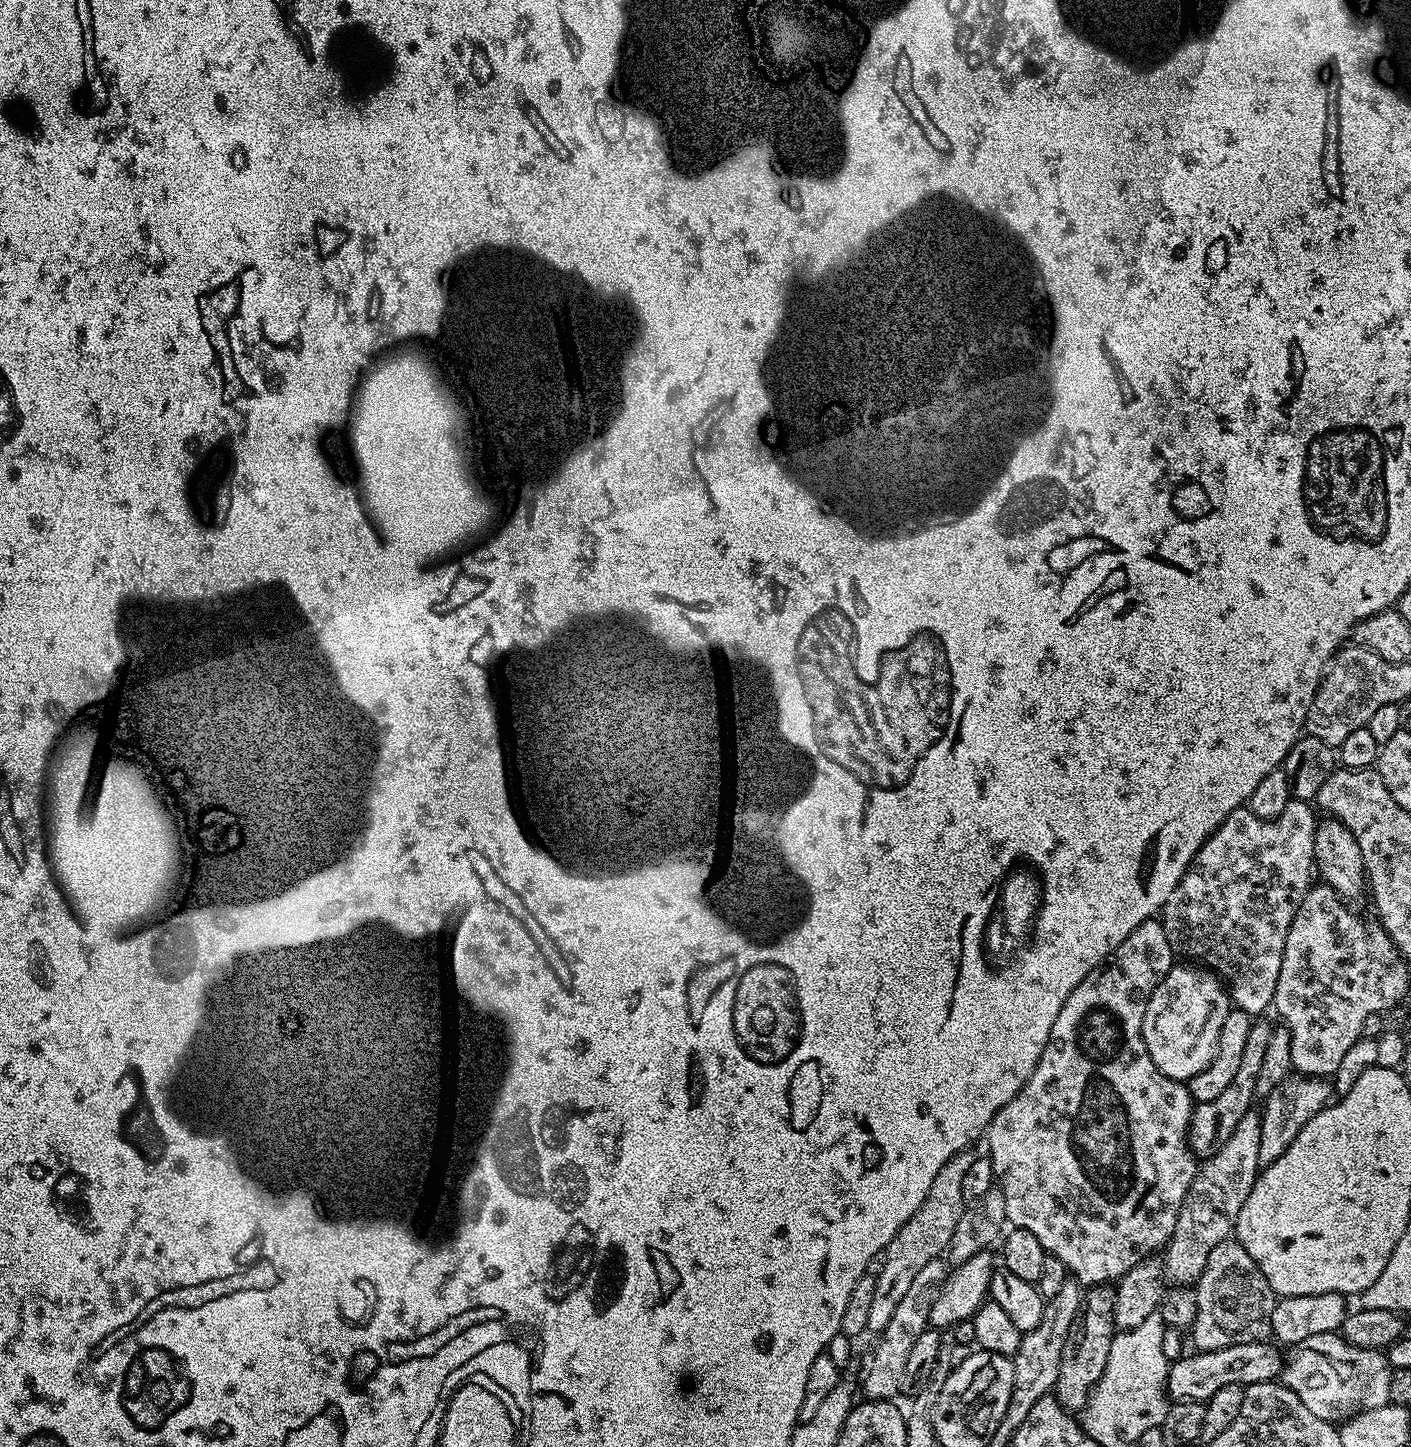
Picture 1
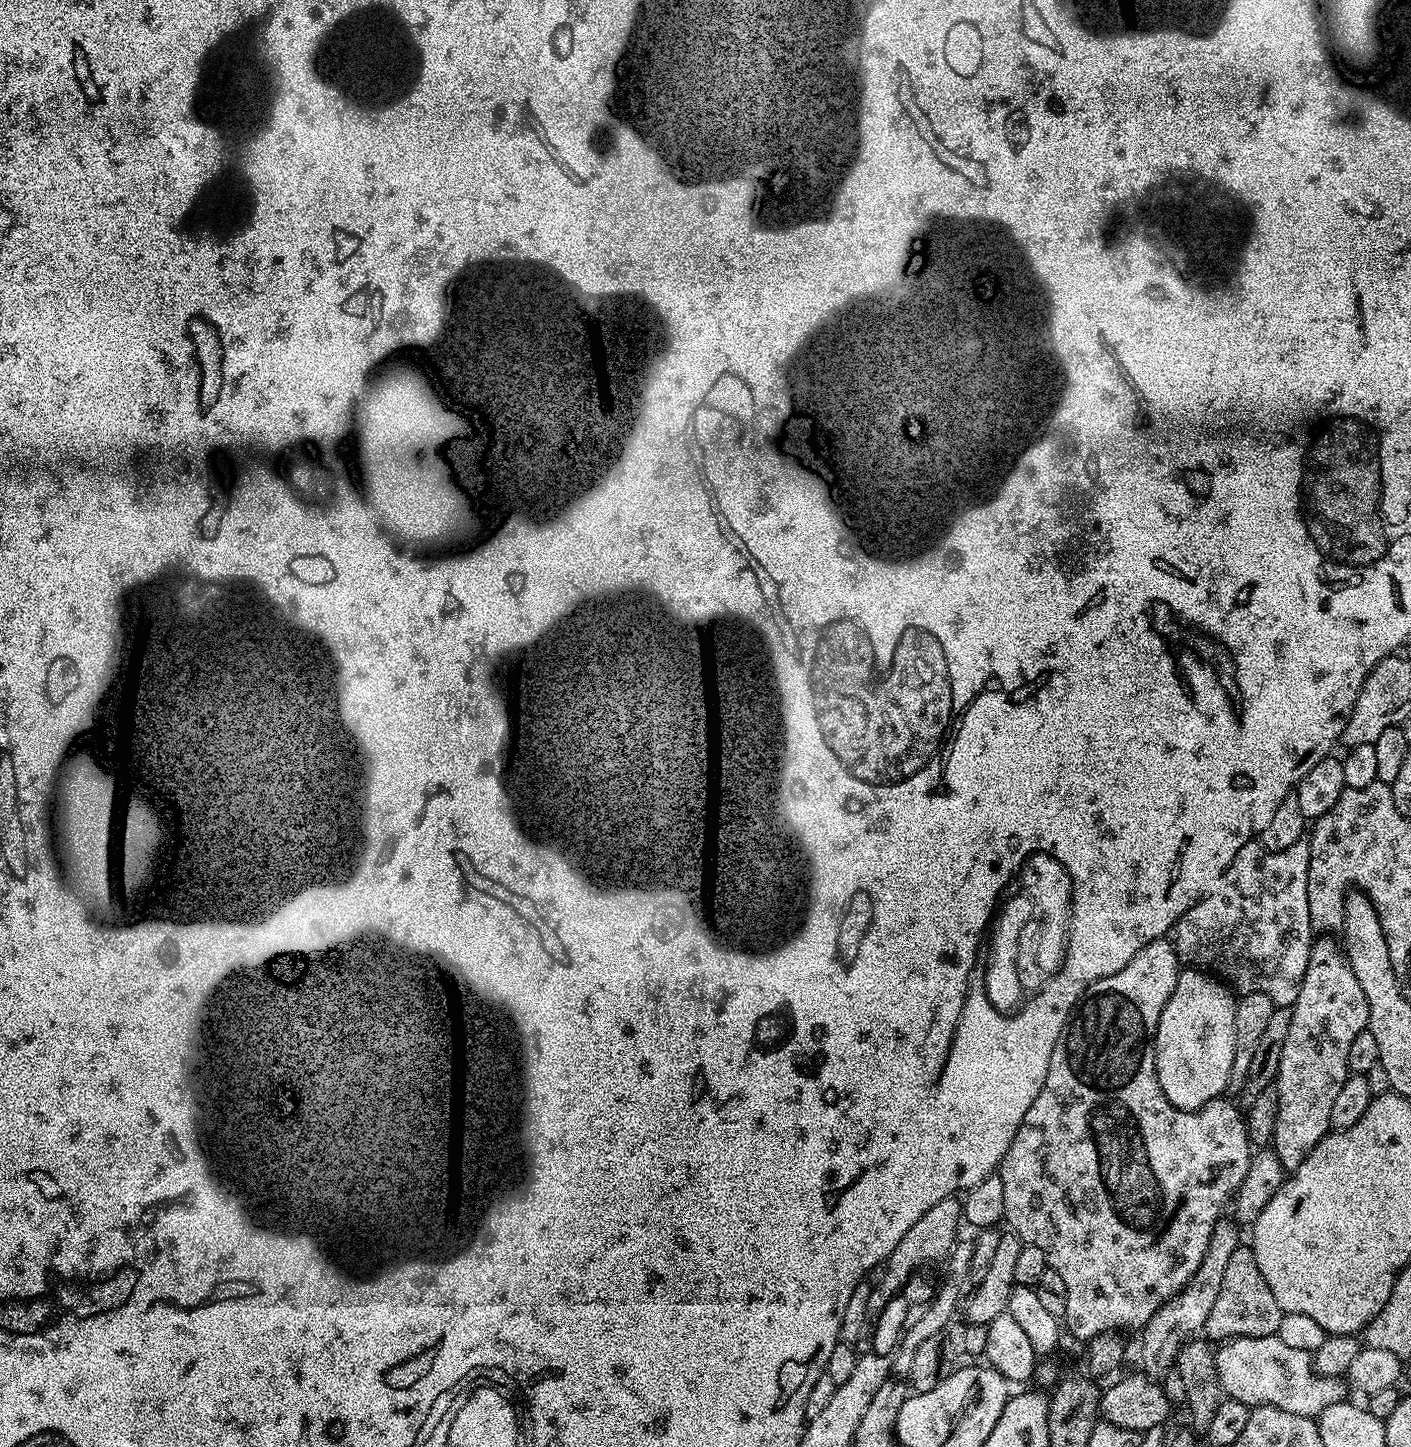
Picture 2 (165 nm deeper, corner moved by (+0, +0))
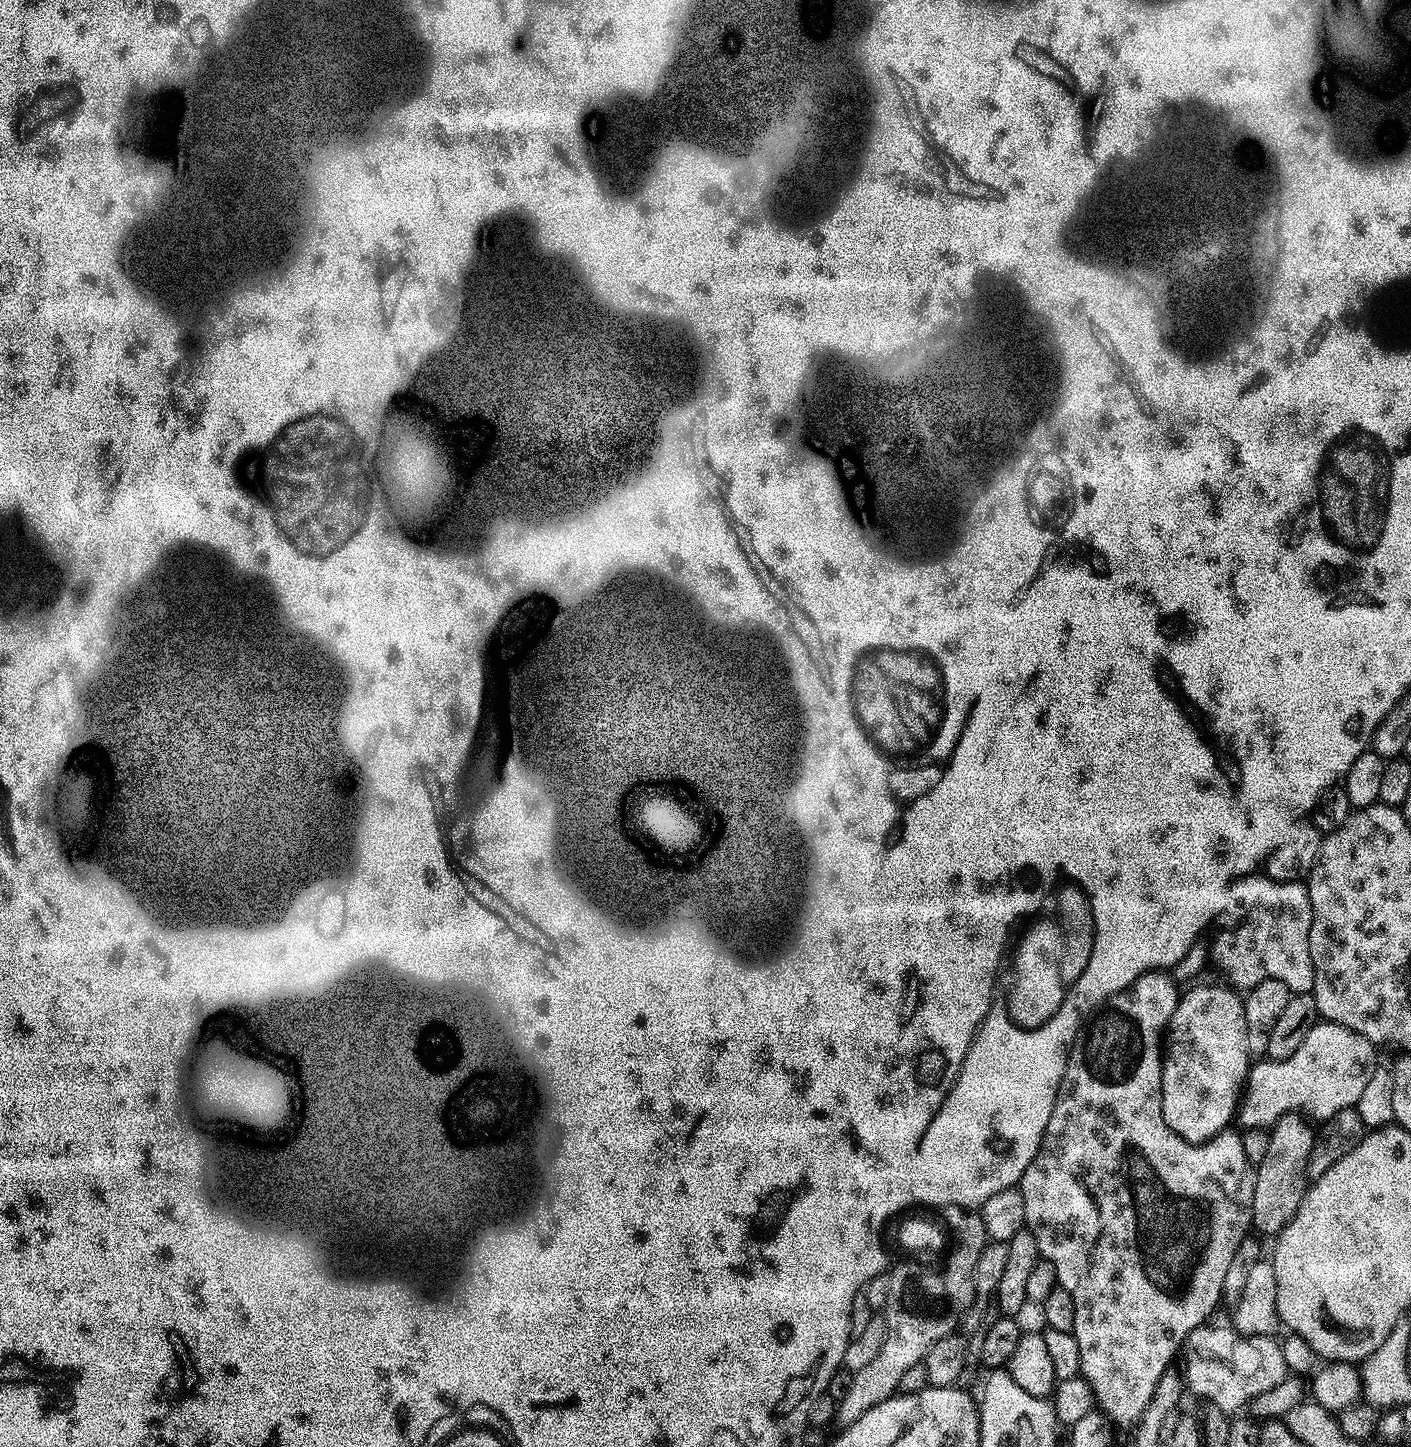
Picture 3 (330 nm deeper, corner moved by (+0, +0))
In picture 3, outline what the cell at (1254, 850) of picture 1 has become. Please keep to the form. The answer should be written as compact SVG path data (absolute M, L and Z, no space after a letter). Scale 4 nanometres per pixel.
M1266 874L1241 876L1228 886L1228 893L1220 905L1220 911L1214 920L1216 933L1212 936L1210 960L1225 976L1227 983L1236 990L1247 990L1258 986L1258 982L1277 980L1286 982L1294 994L1311 993L1314 982L1314 966L1310 962L1310 922L1312 907L1307 887L1301 881L1278 882Z

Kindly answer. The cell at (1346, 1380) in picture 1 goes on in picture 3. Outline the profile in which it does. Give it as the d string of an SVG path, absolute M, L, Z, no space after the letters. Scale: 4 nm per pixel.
M1201 1326L1193 1330L1184 1340L1182 1358L1184 1356L1184 1368L1182 1375L1187 1391L1196 1396L1201 1396L1211 1407L1221 1408L1229 1414L1239 1413L1247 1409L1248 1403L1258 1394L1266 1394L1270 1386L1278 1386L1285 1376L1289 1375L1286 1362L1282 1358L1282 1350L1279 1343L1271 1336L1241 1336L1235 1328L1212 1328L1213 1326Z

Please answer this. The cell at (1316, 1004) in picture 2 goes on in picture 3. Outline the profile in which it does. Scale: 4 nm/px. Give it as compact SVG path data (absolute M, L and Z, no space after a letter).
M1288 1112L1270 1129L1270 1147L1266 1158L1255 1165L1254 1206L1252 1207L1252 1228L1257 1233L1265 1232L1269 1238L1275 1237L1288 1225L1290 1218L1298 1210L1304 1193L1308 1191L1308 1159L1312 1153L1317 1133L1313 1125L1299 1112Z

